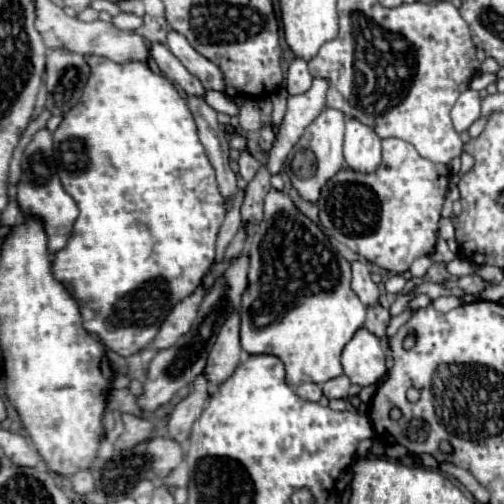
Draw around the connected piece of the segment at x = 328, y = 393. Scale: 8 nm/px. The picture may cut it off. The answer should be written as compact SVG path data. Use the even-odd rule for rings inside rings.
M340 374L332 380L328 380L322 388L324 388L326 398L346 398L348 388L350 388L350 380L348 380L346 374Z

